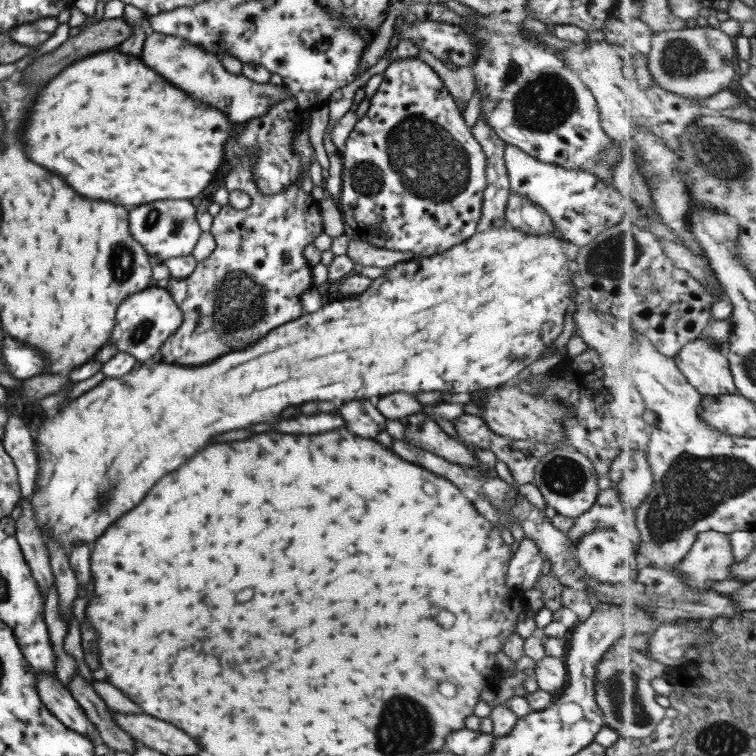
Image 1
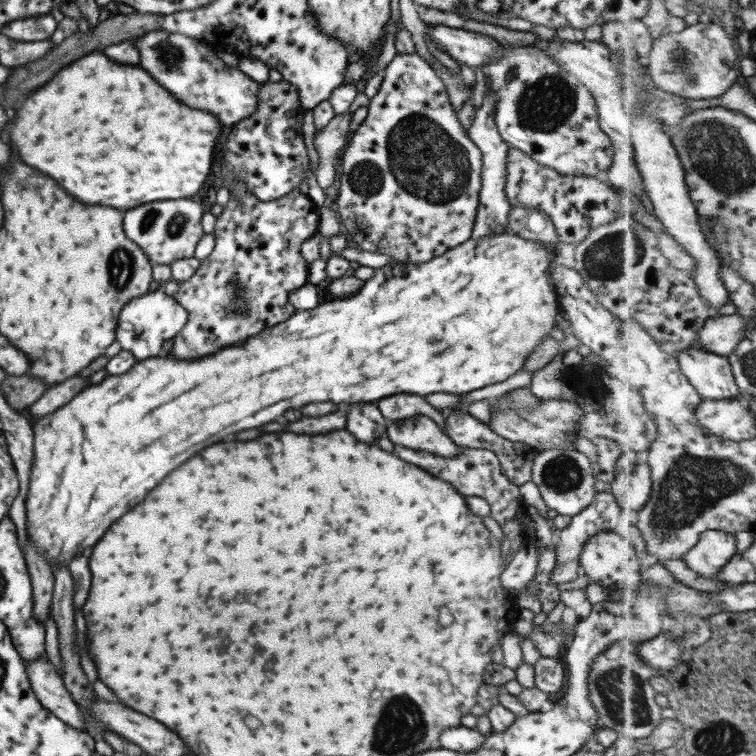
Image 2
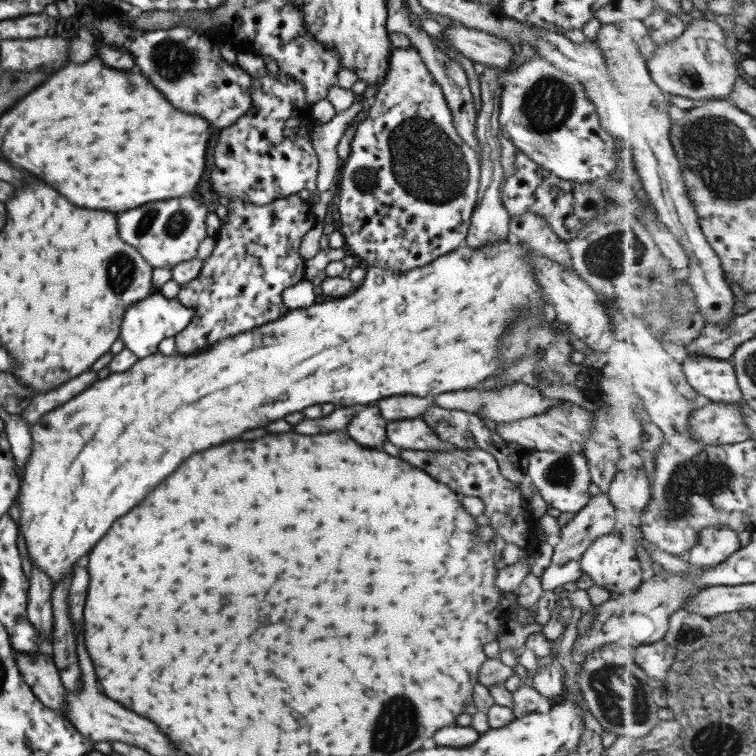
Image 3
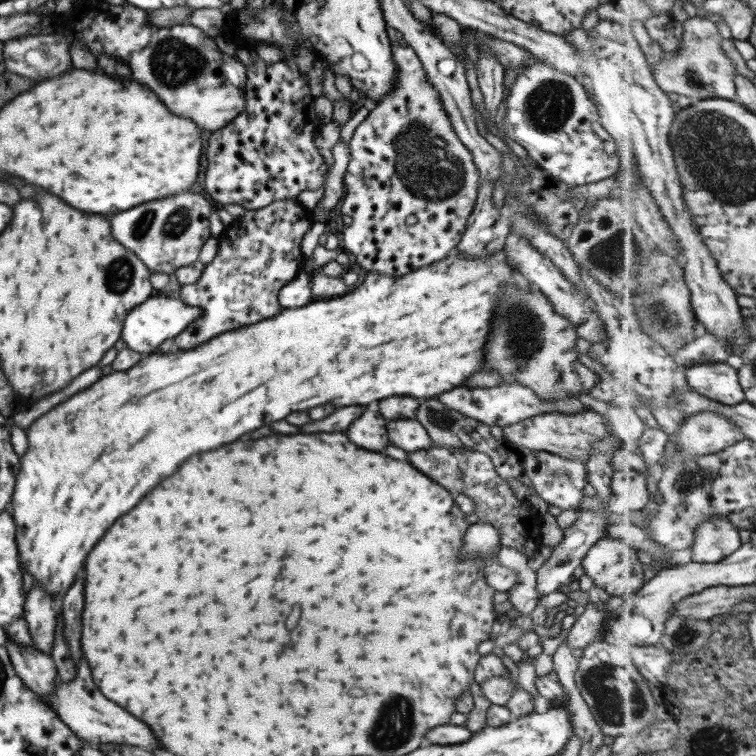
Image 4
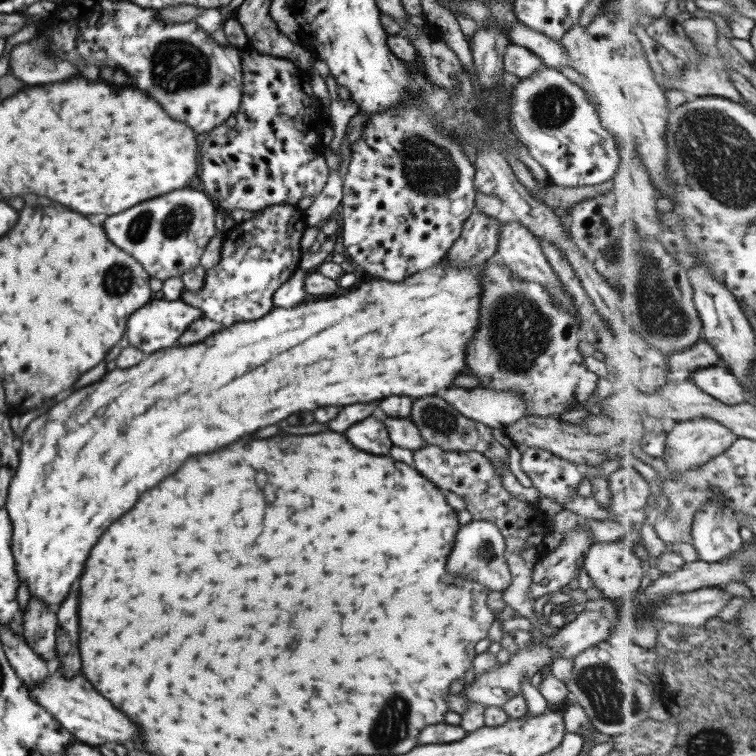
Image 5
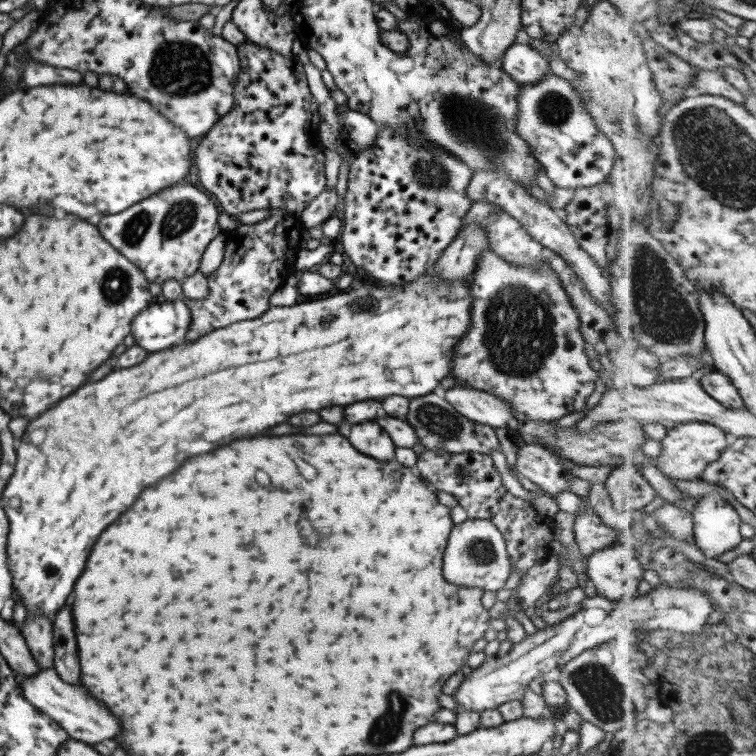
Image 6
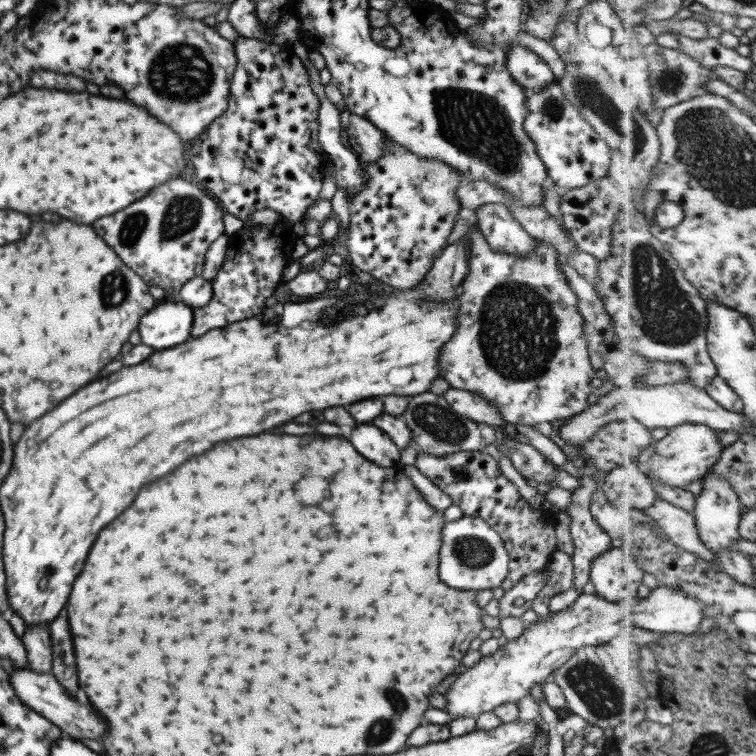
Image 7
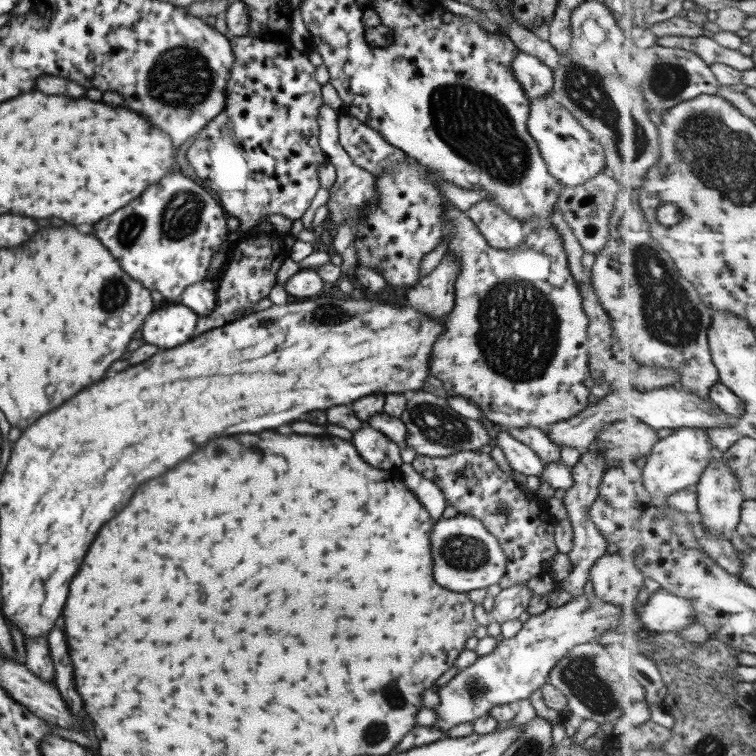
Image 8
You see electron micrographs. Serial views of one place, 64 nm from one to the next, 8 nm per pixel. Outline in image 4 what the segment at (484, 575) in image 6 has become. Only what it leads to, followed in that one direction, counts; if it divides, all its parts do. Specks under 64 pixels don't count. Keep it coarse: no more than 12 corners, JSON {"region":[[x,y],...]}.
{"region":[[470,524],[462,558],[485,554],[484,575],[498,592],[518,582],[518,573],[498,560],[500,534],[492,524]]}

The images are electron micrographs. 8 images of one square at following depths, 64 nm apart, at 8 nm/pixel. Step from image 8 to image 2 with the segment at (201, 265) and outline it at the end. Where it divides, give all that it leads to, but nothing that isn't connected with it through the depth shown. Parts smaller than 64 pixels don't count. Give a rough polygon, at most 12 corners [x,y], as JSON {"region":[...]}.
{"region":[[197,198],[148,202],[124,230],[151,264],[194,257]]}

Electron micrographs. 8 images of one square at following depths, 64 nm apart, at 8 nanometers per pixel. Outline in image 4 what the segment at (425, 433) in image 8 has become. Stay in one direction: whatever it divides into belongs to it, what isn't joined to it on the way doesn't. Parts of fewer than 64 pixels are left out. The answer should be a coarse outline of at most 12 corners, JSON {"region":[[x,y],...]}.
{"region":[[420,400],[415,419],[435,446],[483,452],[504,480],[525,474],[524,451],[487,424]]}

